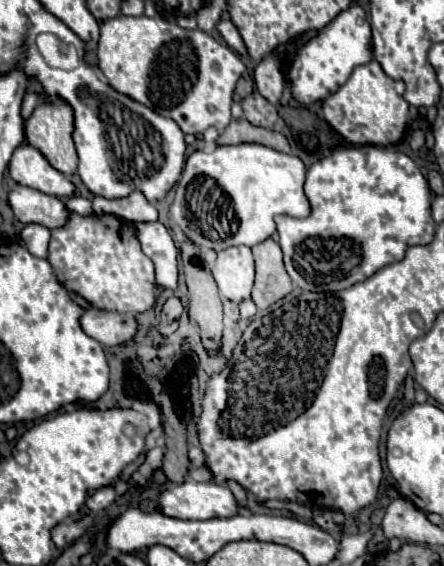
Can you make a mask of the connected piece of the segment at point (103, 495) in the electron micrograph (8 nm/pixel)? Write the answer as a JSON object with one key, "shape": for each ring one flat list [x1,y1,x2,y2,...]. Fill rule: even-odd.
{"shape":[[101,489,101,491,95,491,93,495,89,495,87,501,85,501,85,505,91,511,101,511,101,509,107,509,113,501,115,501,113,489]]}

